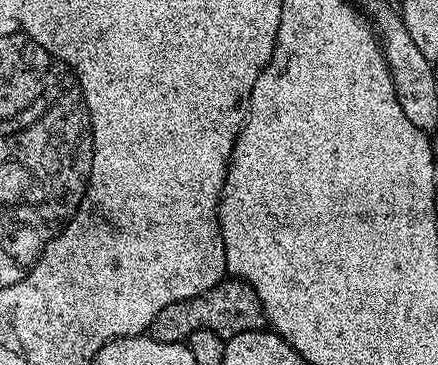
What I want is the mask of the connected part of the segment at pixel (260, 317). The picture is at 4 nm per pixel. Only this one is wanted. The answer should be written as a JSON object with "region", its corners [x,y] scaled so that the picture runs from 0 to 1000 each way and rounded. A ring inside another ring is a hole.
{"region":[[[509,762],[484,795],[466,795],[466,805],[447,805],[447,816],[429,816],[411,827],[393,827],[393,838],[374,838],[365,860],[345,882],[338,918],[352,932],[413,942],[438,915],[438,904],[484,904],[484,915],[502,915],[518,934],[539,915],[584,910],[610,896],[612,879],[594,816],[553,767]]]}

